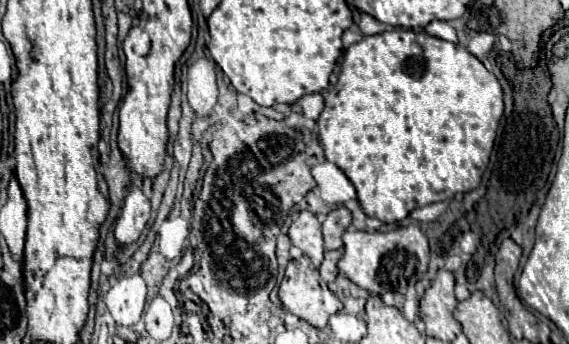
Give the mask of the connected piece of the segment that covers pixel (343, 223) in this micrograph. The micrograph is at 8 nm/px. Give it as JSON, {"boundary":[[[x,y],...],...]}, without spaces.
{"boundary":[[[338,207],[328,213],[328,217],[322,223],[322,235],[324,235],[324,247],[326,249],[342,249],[342,233],[350,227],[352,213],[346,207]]]}

